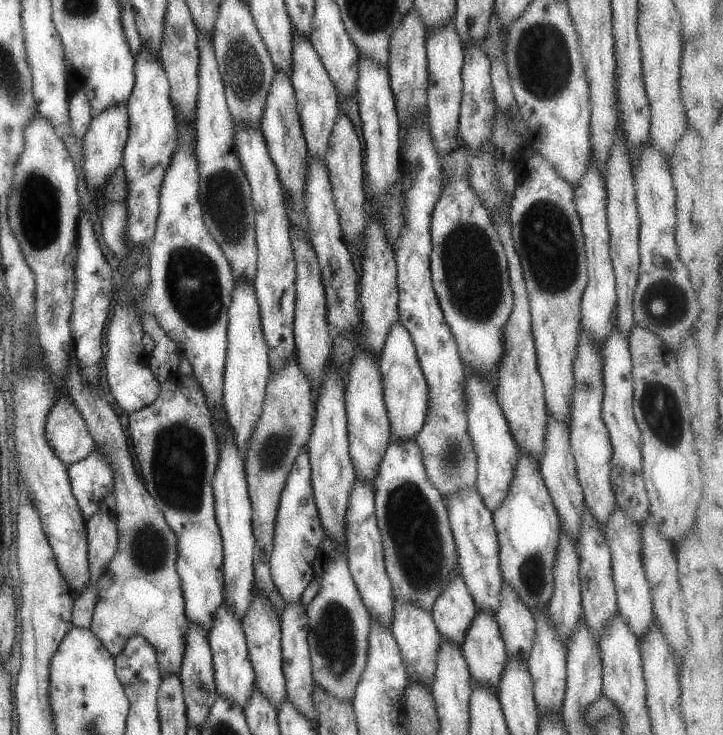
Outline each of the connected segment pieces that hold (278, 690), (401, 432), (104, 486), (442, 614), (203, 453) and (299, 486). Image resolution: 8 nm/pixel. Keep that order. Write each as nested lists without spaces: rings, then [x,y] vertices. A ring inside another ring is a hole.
[[[255,588],[252,589],[252,593],[254,595],[251,604],[240,620],[240,625],[244,632],[248,657],[254,670],[254,688],[263,694],[277,712],[277,708],[286,700],[280,649],[280,622],[270,602],[261,597]]]
[[[397,321],[387,333],[378,356],[378,369],[382,378],[384,405],[390,422],[390,440],[406,441],[421,430],[428,403],[426,385],[409,333]]]
[[[97,446],[86,457],[67,466],[67,476],[75,502],[85,518],[113,510],[114,474]]]
[[[459,571],[432,604],[431,616],[443,641],[461,646],[476,608]]]
[[[179,372],[171,373],[160,383],[160,392],[155,400],[150,405],[132,412],[127,420],[129,438],[135,452],[135,460],[139,463],[142,483],[161,509],[163,518],[176,538],[175,568],[180,578],[186,619],[208,632],[215,611],[223,603],[224,580],[222,542],[215,522],[212,493],[213,475],[218,465],[218,442],[204,394],[193,376],[181,375]]]
[[[303,448],[296,454],[278,498],[269,557],[269,570],[273,584],[285,604],[299,602],[301,592],[310,579],[315,577],[312,562],[324,536],[313,500],[308,454],[306,448]]]

